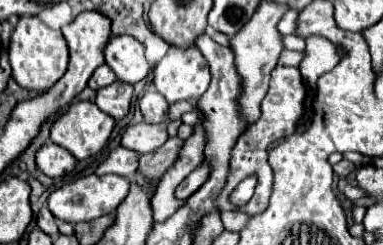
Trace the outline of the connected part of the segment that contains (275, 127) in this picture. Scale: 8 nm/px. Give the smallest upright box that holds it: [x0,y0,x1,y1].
[215,66,305,216]

